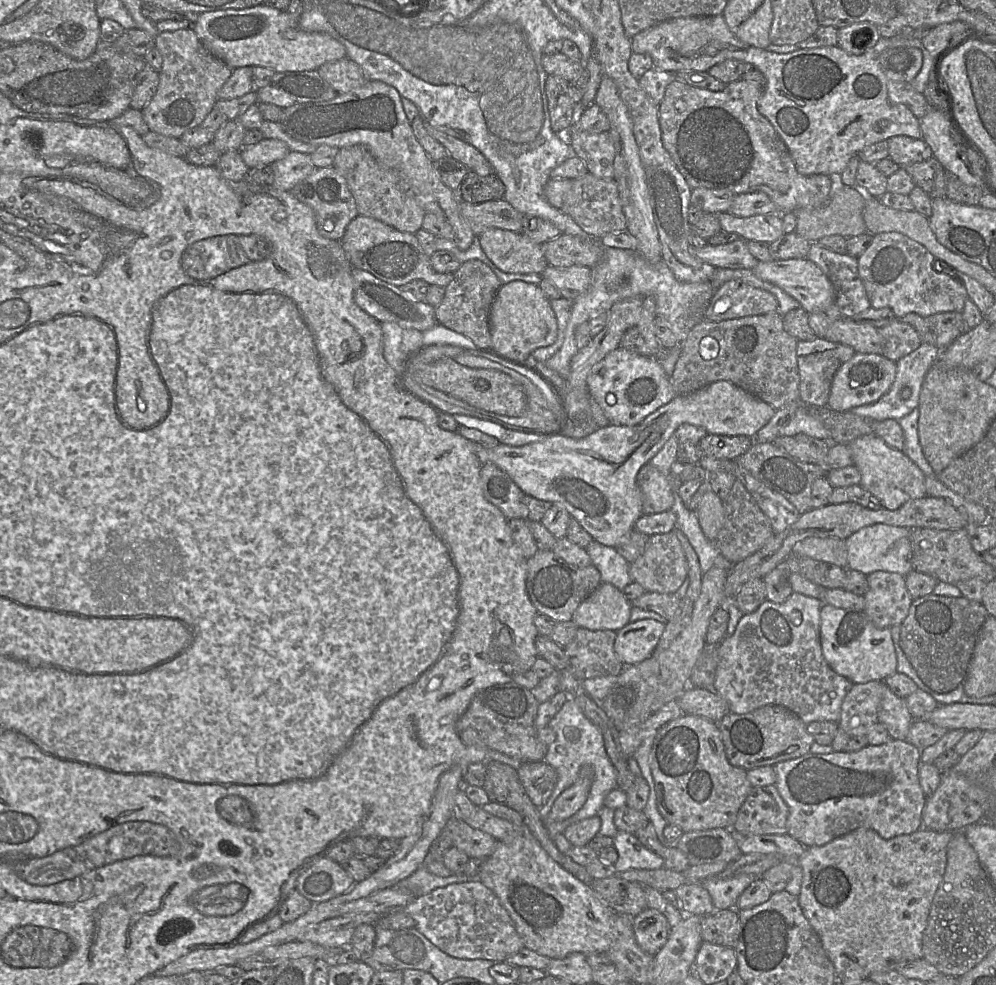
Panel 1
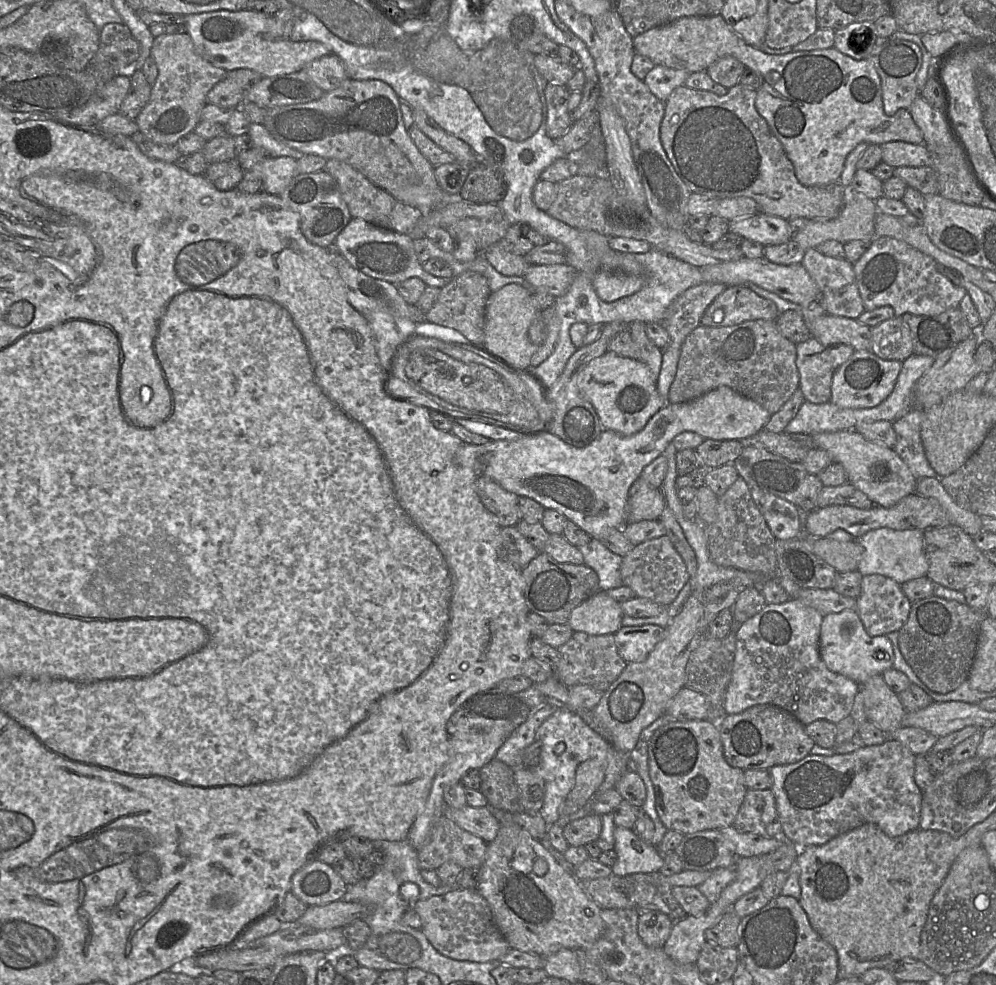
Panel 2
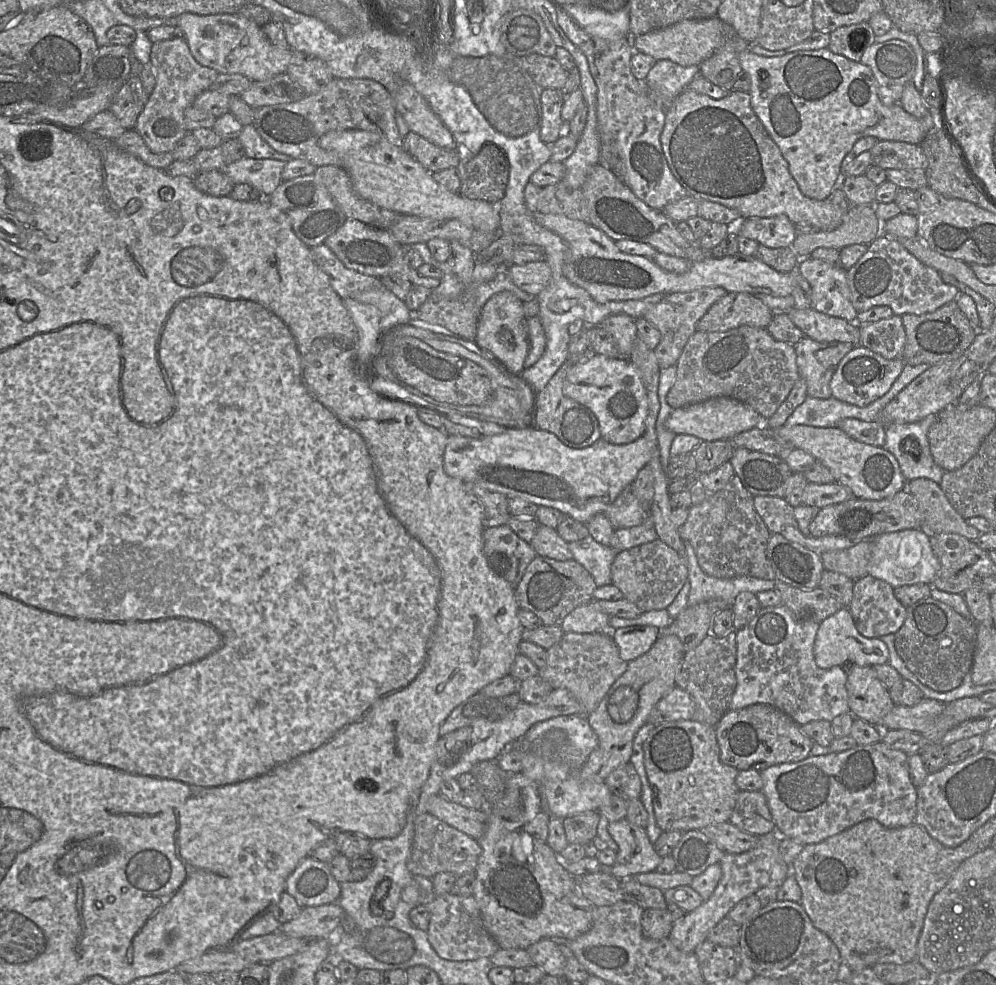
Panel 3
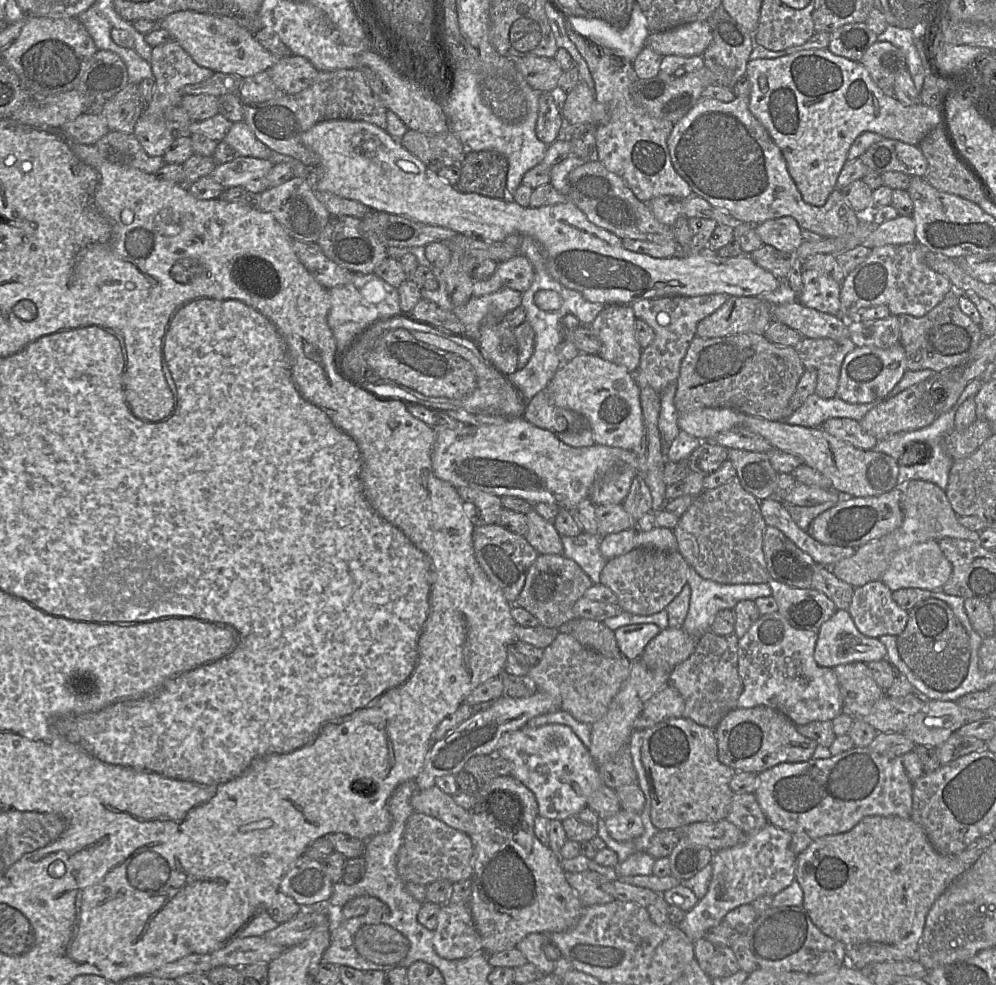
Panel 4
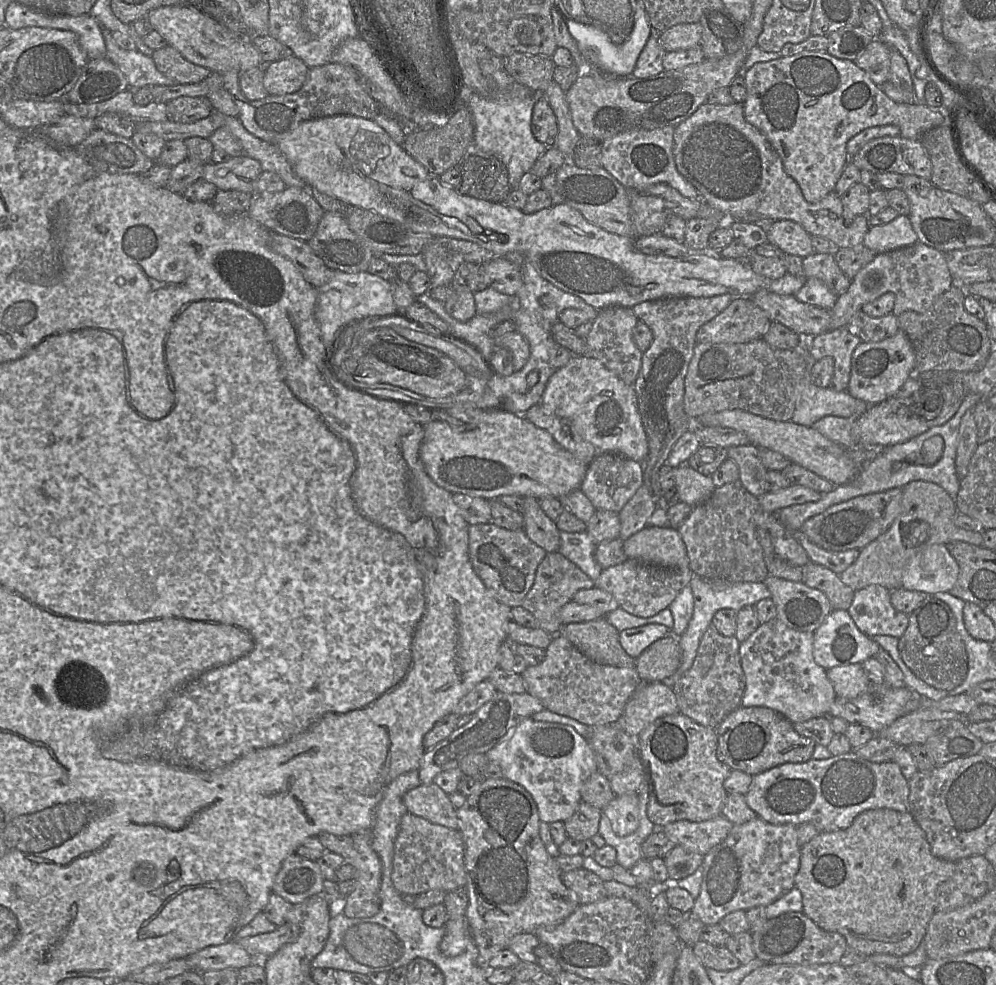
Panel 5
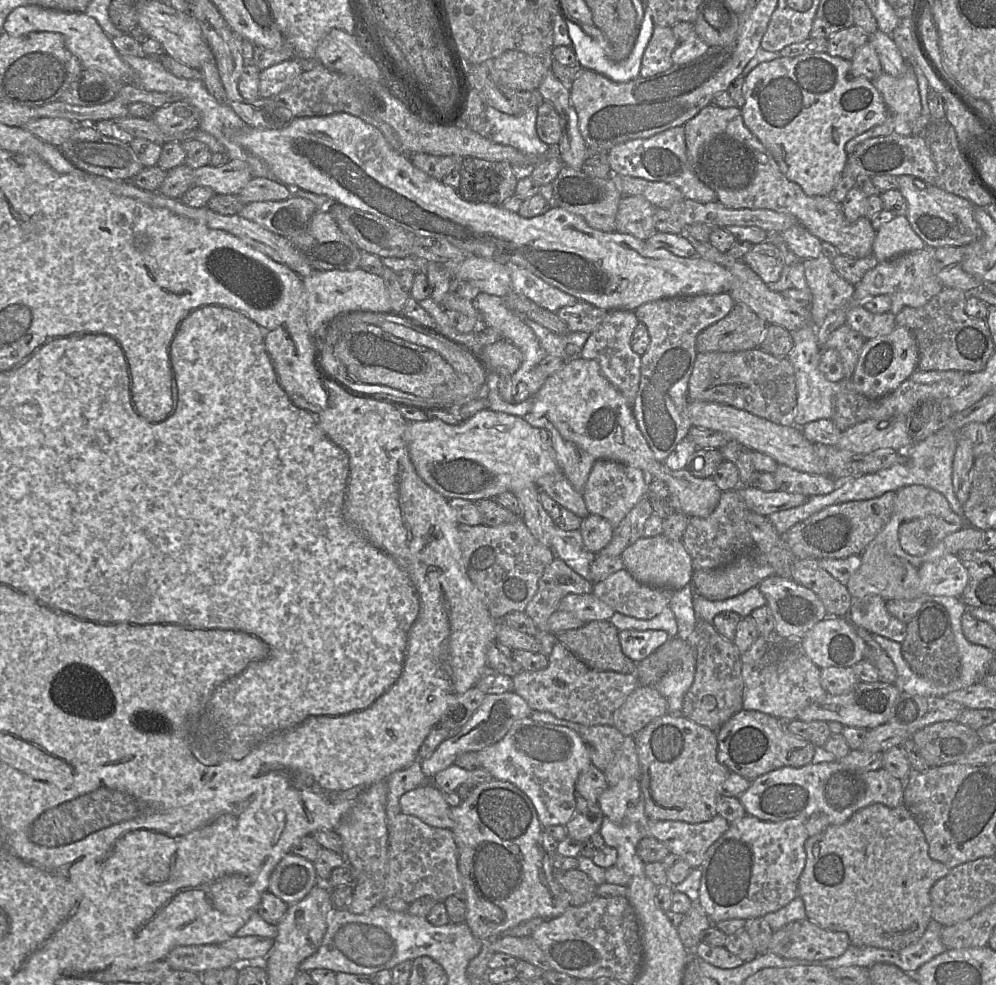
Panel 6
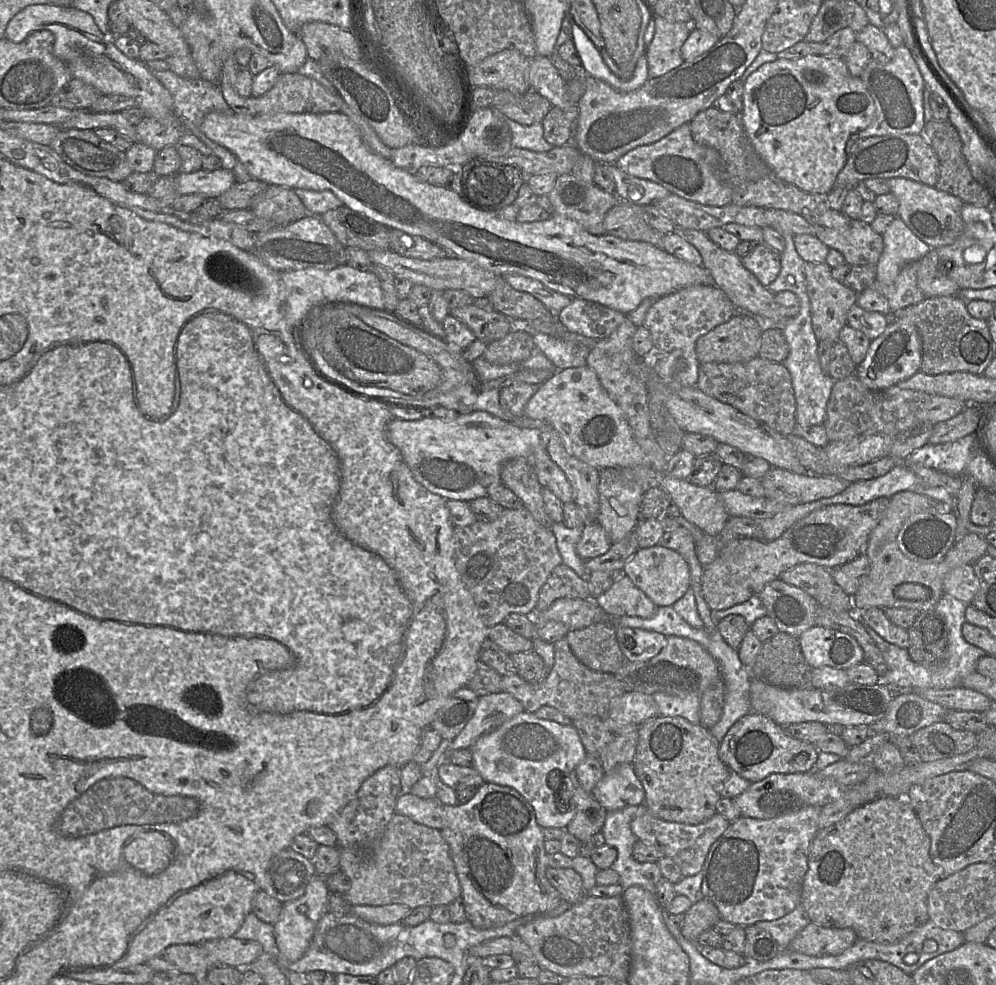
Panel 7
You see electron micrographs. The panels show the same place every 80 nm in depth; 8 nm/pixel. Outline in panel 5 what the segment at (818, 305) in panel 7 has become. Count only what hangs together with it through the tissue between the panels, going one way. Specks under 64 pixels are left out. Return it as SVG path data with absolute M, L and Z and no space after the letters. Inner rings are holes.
M817 254L803 258L803 275L821 280L837 297L844 294L850 284L849 279L839 268L831 254Z

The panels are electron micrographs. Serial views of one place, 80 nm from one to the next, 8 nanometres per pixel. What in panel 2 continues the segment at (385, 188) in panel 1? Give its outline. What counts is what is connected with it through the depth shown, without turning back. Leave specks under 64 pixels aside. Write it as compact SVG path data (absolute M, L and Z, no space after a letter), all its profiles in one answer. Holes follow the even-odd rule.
M328 160L322 171L330 174L337 182L352 218L361 218L377 227L408 235L424 214L420 209L396 200L388 192L372 184L357 169L341 160Z

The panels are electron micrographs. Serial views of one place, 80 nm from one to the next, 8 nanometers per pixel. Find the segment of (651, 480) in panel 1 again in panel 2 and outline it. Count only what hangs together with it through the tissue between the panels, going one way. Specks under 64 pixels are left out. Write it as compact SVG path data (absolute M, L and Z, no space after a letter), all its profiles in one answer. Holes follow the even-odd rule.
M639 477L629 489L626 523L657 520L665 507L660 488L650 487Z

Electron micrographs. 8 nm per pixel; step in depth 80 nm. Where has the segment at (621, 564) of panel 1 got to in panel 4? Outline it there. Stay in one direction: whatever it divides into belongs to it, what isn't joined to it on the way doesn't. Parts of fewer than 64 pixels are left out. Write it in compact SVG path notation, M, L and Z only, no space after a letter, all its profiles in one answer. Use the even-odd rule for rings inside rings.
M584 532L576 537L563 536L563 553L566 558L575 561L589 576L594 585L601 584L601 573L606 560L600 552L600 537Z

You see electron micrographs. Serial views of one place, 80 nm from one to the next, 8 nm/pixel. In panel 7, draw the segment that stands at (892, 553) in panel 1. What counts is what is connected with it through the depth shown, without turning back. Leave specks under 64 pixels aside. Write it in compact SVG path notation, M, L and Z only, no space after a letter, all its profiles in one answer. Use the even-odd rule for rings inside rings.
M964 565L953 569L944 578L943 590L944 594L970 605L979 590L979 580L973 566Z

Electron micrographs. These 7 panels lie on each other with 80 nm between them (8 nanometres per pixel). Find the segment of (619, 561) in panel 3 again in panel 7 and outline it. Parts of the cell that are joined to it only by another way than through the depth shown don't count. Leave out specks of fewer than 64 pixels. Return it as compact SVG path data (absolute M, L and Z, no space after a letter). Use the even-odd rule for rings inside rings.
M624 574L594 601L611 617L650 618L657 609L645 593Z

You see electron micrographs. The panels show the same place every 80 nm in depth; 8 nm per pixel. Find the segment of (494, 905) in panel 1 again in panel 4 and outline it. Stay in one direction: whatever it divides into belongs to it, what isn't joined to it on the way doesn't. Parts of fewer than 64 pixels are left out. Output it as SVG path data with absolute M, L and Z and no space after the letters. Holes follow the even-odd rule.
M470 902L443 904L438 914L437 927L433 932L434 950L443 959L468 958L478 951L484 951L475 928Z

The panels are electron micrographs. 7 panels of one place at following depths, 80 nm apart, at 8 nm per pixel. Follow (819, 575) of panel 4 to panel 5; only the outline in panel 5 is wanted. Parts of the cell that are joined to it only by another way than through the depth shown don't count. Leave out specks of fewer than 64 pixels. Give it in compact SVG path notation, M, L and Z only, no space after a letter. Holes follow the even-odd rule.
M810 561L804 568L802 581L806 586L825 594L833 610L848 610L854 591L828 568Z

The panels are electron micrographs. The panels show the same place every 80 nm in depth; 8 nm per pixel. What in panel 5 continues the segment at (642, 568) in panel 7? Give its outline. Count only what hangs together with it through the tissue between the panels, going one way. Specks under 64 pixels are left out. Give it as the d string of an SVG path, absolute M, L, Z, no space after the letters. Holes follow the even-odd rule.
M645 527L624 542L628 559L647 564L687 571L689 559L685 544L676 529Z

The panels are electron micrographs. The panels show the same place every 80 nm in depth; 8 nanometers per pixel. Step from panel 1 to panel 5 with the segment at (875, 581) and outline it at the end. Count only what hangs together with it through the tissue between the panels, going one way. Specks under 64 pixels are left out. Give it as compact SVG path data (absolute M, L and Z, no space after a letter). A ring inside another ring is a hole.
M877 584L854 592L847 612L865 635L901 638L908 626L908 615L897 611L890 602L890 591Z

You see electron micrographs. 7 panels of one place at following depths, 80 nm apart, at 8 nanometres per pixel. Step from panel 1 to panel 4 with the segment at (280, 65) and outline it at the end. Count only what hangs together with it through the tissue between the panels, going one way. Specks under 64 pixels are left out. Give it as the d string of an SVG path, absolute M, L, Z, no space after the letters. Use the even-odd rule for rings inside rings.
M186 10L166 16L159 21L159 27L167 30L196 64L214 73L245 78L267 71L280 59L261 46L255 35L229 17Z

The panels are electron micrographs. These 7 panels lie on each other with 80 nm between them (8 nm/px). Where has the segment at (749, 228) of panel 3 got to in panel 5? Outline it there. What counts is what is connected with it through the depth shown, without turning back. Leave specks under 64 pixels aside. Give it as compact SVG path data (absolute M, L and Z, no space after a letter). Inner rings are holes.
M777 220L766 227L767 241L777 246L786 255L805 258L812 253L811 235L798 223L790 220Z

